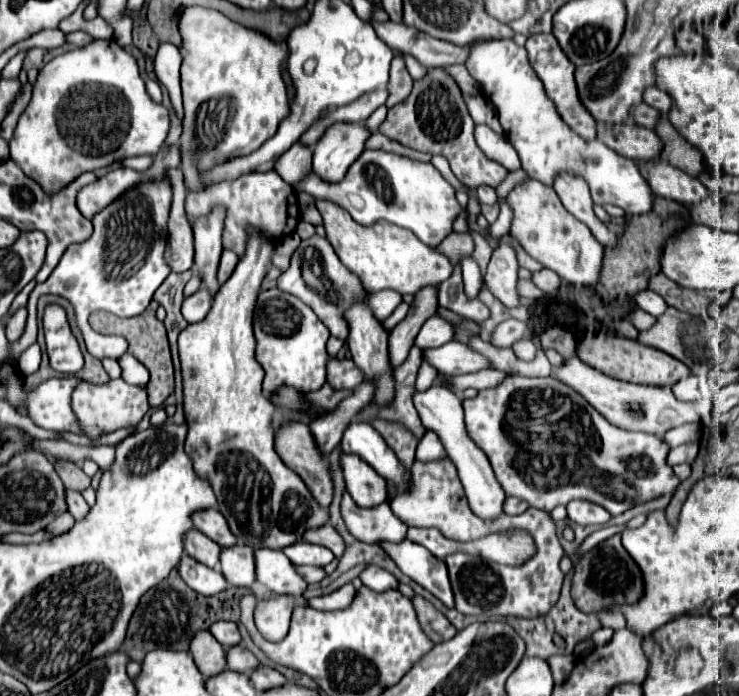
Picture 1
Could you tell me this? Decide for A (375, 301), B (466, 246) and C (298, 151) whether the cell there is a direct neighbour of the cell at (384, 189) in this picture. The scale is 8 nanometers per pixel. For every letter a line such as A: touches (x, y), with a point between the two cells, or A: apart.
A: apart
B: touches (445, 238)
C: touches (302, 178)

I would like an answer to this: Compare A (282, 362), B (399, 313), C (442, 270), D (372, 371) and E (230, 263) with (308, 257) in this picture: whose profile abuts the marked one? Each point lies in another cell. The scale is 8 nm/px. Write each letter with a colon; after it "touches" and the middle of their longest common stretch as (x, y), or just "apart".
A: touches (306, 304)
B: apart
C: touches (346, 266)
D: touches (345, 319)
E: apart

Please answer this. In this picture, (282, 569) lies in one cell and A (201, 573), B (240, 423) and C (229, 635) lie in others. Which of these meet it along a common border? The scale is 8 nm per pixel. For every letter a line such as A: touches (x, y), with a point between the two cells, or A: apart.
A: apart
B: touches (268, 548)
C: apart

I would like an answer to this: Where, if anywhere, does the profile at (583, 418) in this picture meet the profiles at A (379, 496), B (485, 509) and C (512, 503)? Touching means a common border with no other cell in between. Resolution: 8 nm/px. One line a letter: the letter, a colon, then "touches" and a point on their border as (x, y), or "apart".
A: apart
B: touches (481, 450)
C: touches (520, 498)

